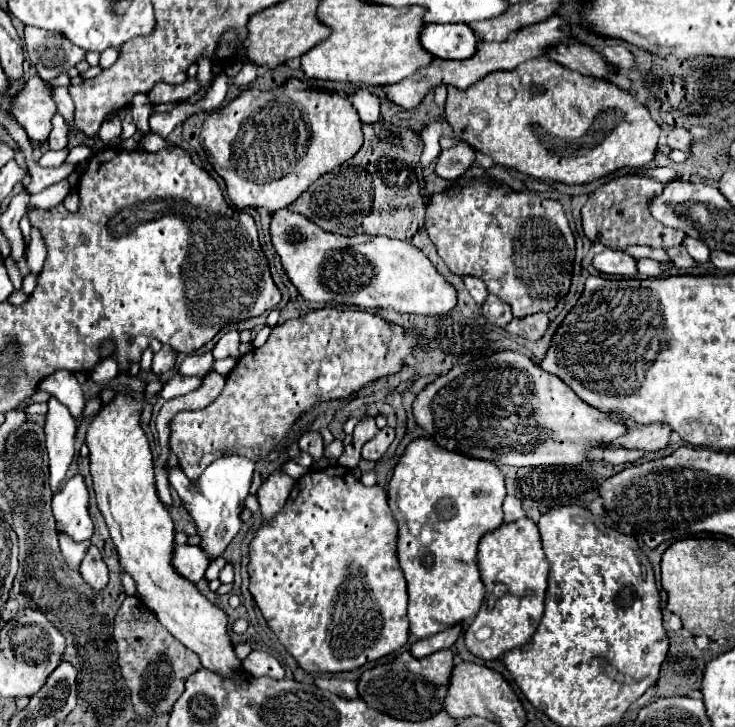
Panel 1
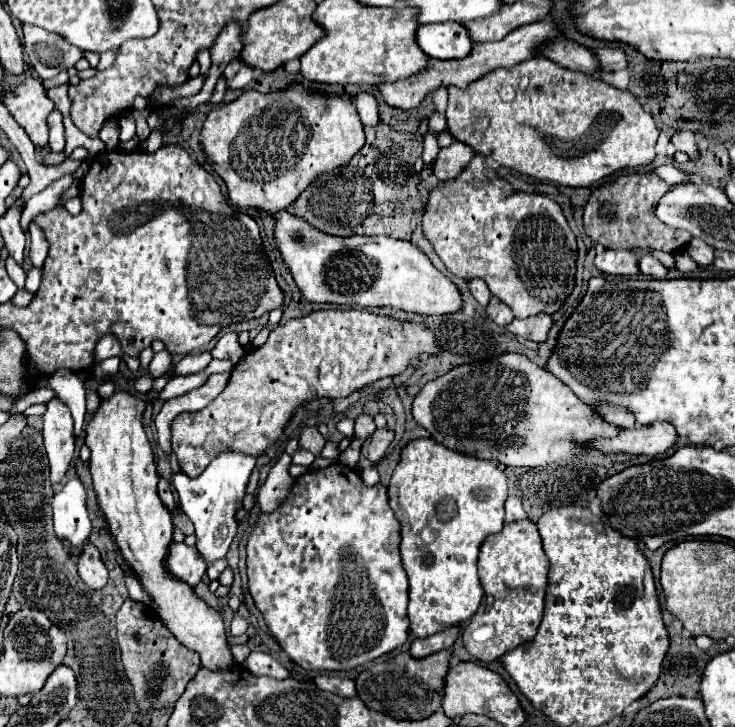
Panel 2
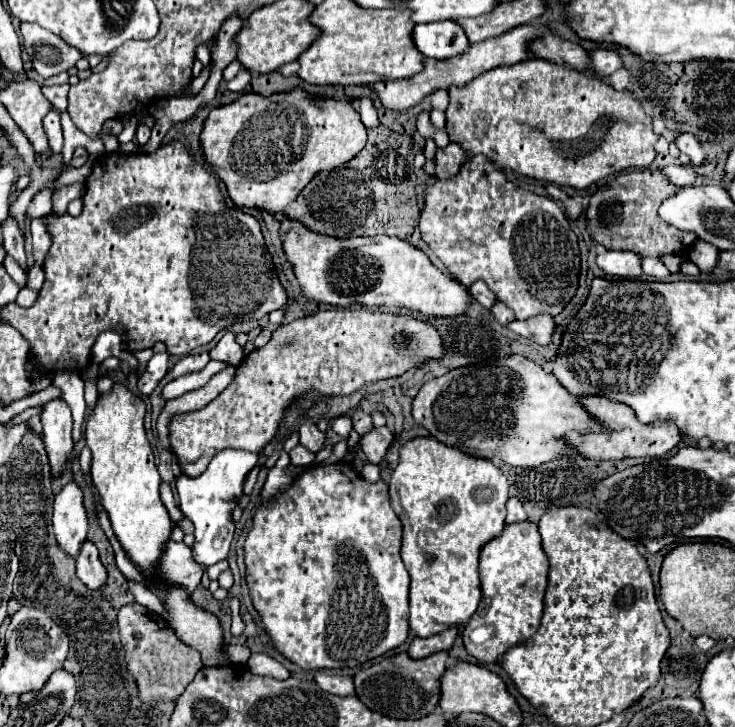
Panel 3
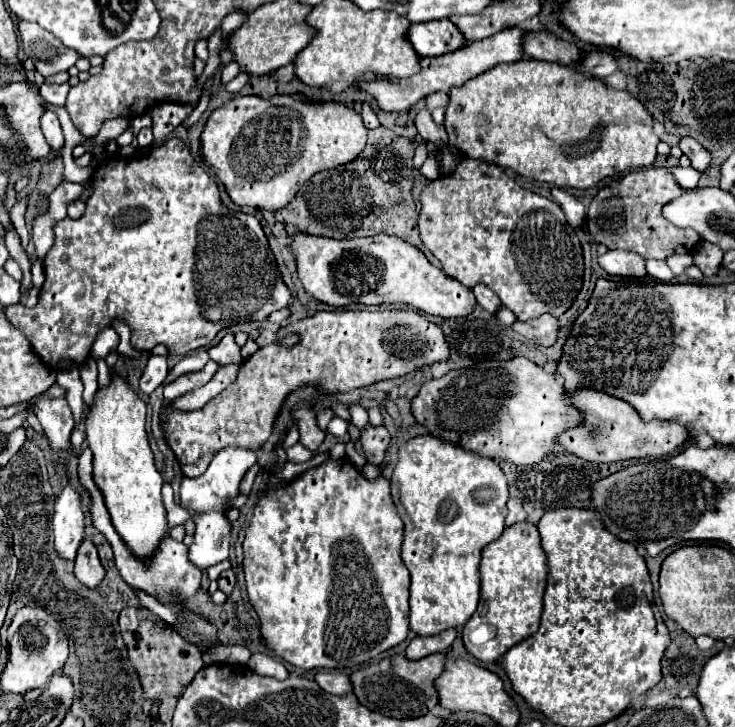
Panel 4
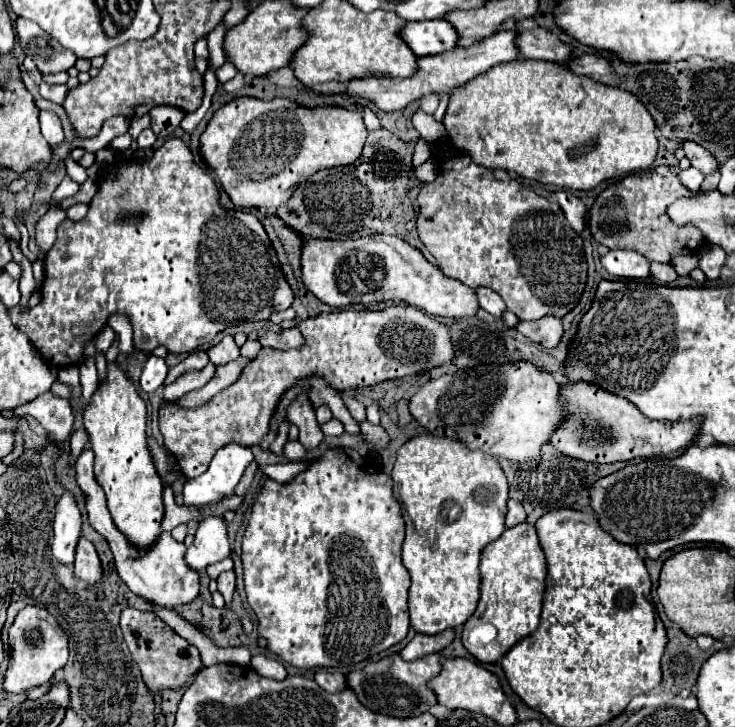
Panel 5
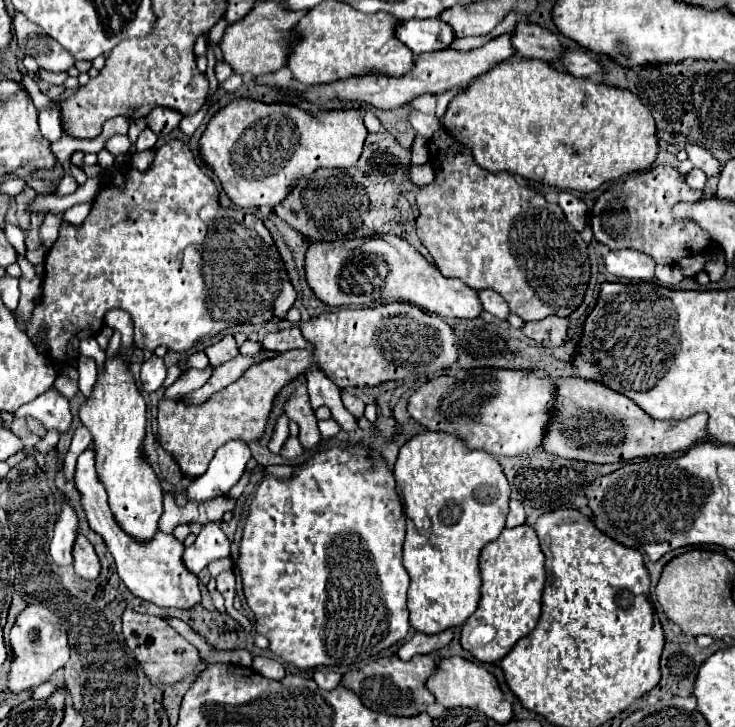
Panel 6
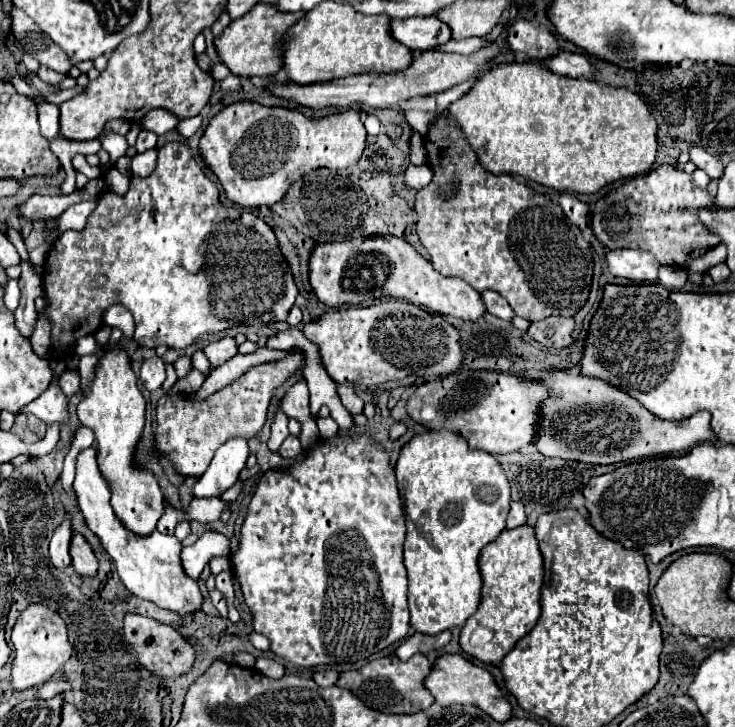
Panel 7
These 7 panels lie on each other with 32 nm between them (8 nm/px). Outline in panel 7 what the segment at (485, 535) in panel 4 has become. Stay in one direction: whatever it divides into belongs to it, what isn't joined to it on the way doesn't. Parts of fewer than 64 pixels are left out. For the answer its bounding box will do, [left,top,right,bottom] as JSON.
[396,430,510,634]

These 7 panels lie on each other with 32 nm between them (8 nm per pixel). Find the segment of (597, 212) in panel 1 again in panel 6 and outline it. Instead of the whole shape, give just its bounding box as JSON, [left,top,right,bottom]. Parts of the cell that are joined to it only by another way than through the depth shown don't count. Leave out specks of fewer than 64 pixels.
[590,166,714,264]

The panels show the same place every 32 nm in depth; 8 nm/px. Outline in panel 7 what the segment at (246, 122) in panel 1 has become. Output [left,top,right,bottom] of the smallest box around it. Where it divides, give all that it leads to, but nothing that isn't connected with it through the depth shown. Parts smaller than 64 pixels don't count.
[200,102,366,208]

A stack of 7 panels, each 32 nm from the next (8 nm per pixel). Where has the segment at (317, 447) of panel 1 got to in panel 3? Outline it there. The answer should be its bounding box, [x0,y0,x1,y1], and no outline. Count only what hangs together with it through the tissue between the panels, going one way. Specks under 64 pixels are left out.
[300,422,324,454]

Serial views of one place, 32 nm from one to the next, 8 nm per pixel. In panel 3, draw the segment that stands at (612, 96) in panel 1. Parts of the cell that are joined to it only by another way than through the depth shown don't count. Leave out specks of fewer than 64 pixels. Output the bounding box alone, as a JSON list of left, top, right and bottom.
[446,58,658,188]

